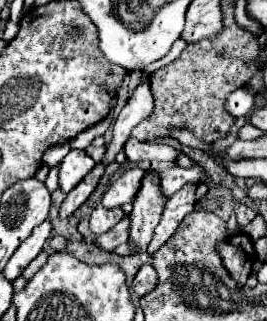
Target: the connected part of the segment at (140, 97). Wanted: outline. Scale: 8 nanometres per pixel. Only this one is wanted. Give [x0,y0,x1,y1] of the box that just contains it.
[101,75,153,165]

